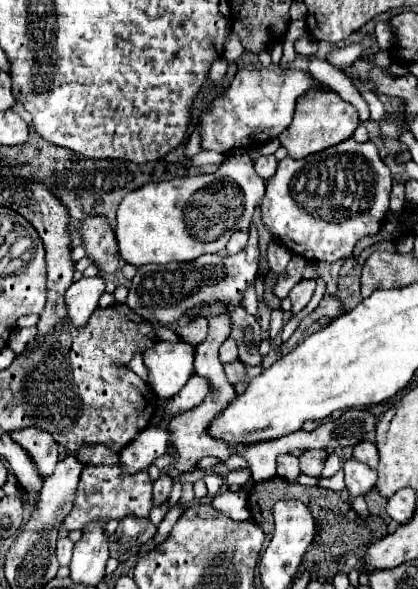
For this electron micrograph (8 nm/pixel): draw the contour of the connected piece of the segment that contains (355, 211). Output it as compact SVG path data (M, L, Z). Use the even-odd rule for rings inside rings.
M348 139L304 159L284 157L278 171L266 181L266 195L260 203L262 223L272 239L308 261L350 259L360 239L380 231L390 189L392 173L380 159L376 145Z

